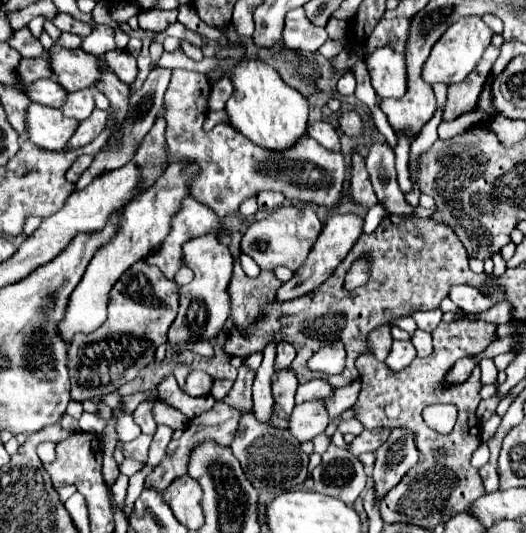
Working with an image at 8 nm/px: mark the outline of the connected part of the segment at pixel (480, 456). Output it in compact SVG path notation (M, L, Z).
M482 443L482 445L474 451L474 455L472 455L472 465L474 465L476 469L480 469L480 467L482 467L482 463L484 463L484 461L488 461L488 459L490 459L488 445L486 445L486 443Z

